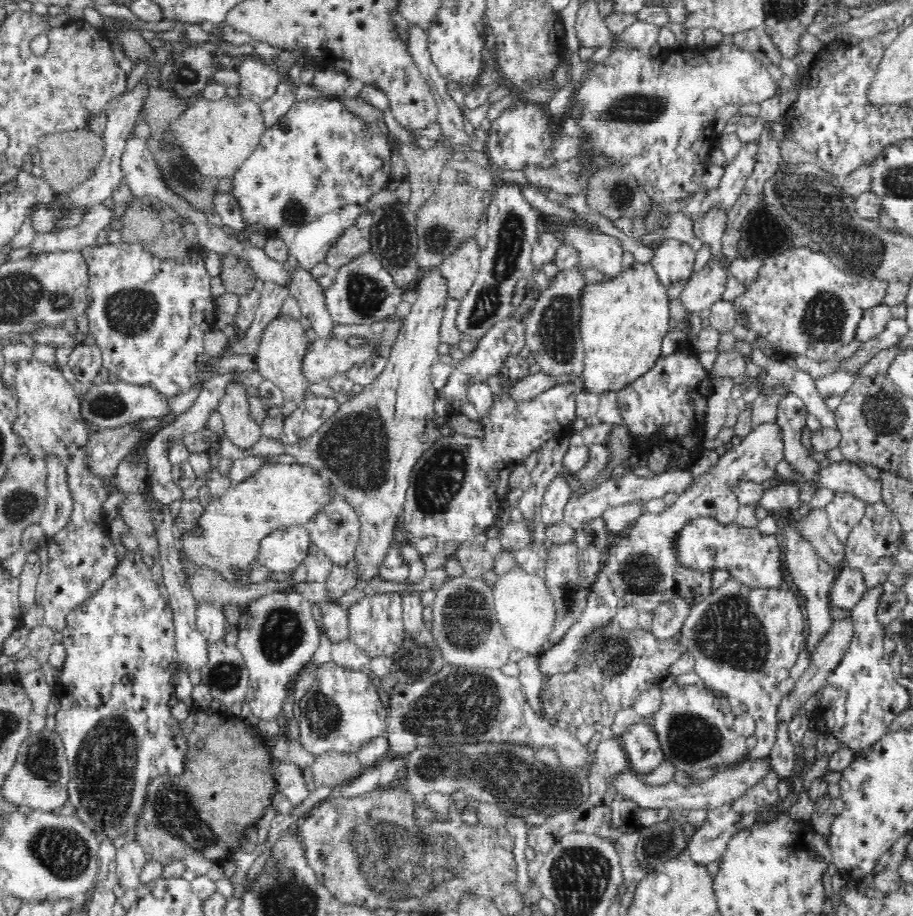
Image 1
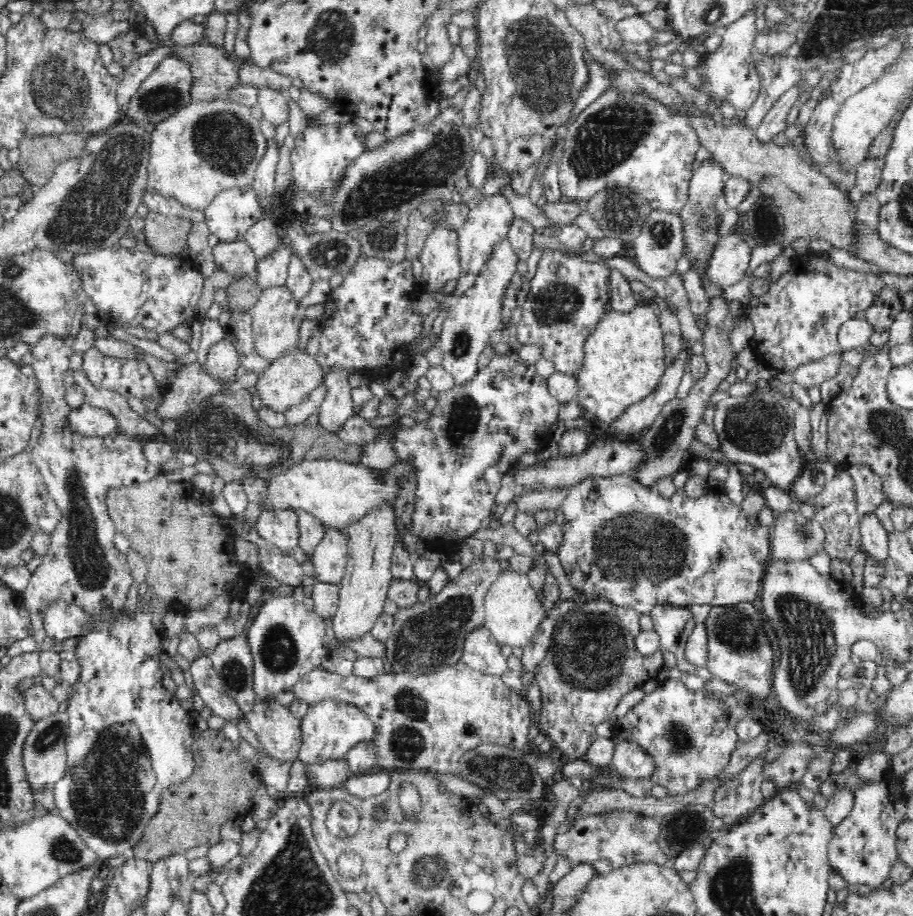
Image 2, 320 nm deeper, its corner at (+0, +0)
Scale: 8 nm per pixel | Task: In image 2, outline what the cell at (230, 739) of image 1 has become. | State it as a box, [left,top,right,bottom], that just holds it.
[134,728,264,862]

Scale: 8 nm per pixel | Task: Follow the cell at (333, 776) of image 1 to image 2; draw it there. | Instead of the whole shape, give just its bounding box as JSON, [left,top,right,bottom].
[307,758,352,790]

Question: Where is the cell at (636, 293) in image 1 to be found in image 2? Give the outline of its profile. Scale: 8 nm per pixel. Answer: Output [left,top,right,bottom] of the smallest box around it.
[576,301,666,424]

